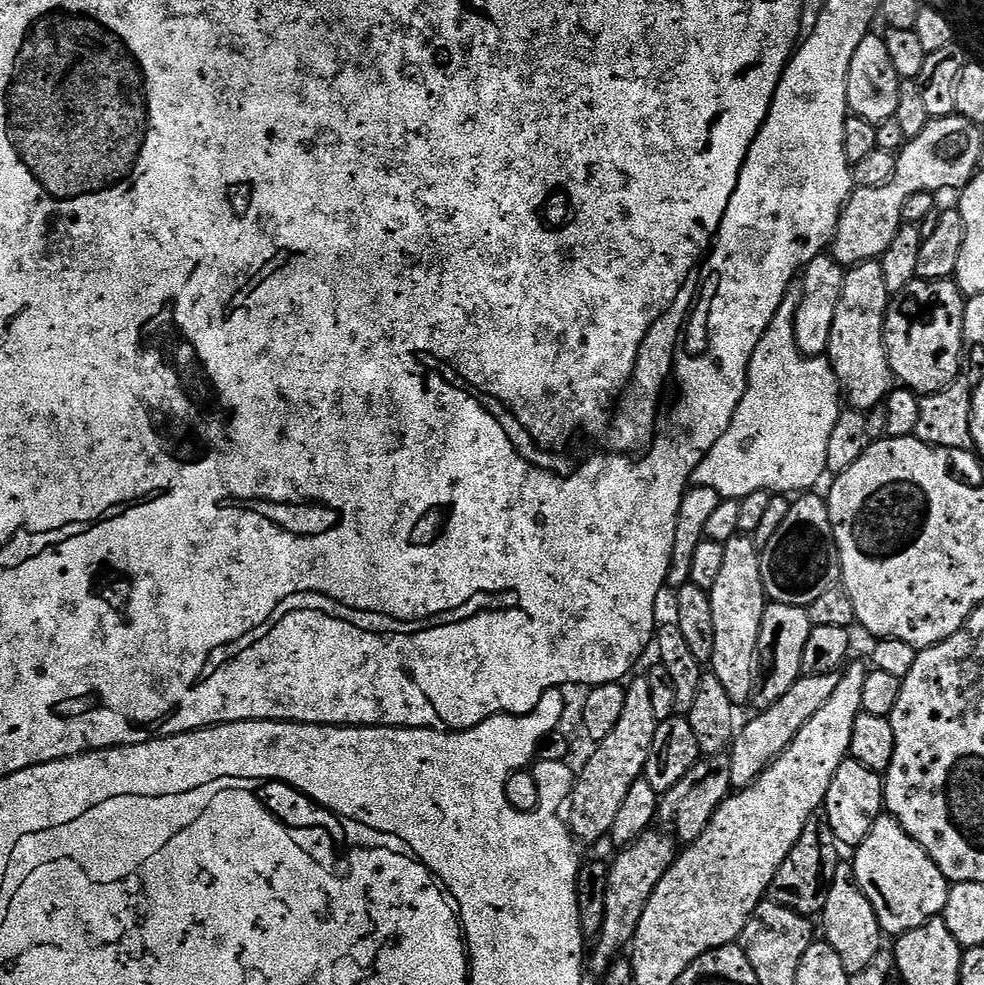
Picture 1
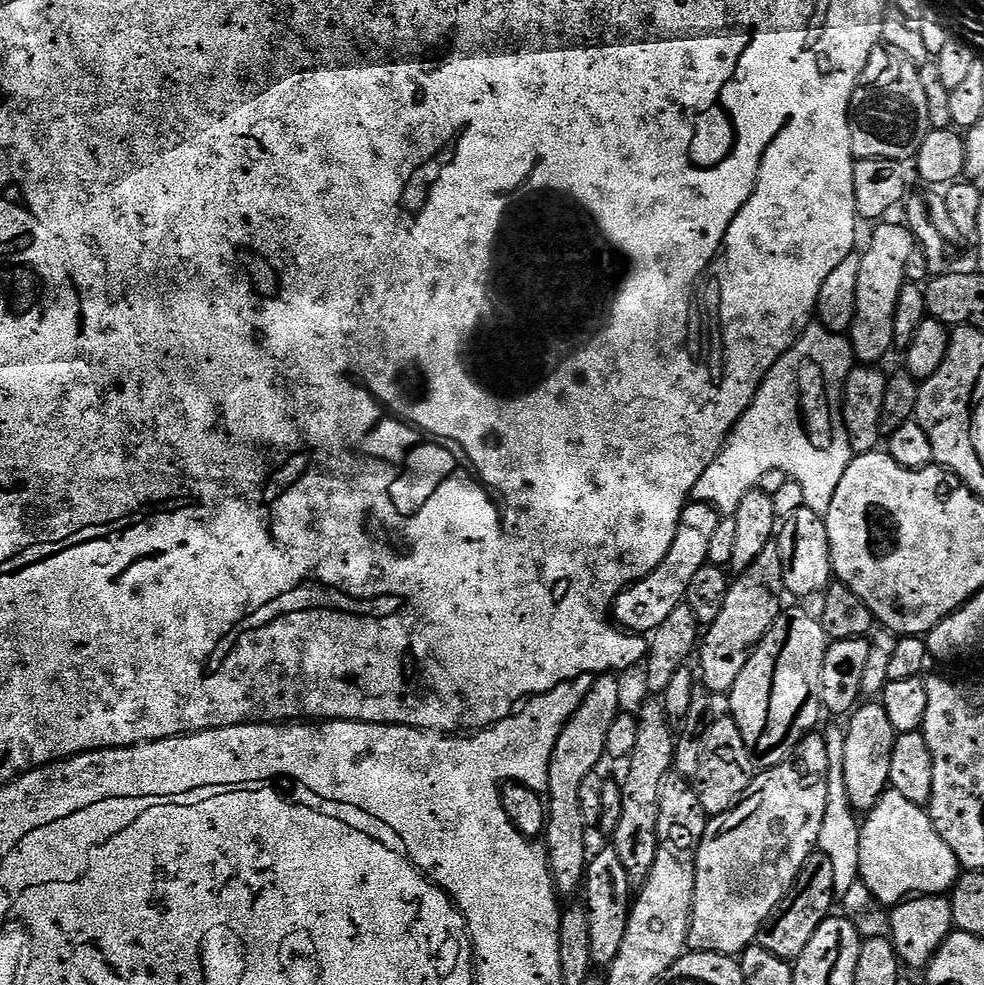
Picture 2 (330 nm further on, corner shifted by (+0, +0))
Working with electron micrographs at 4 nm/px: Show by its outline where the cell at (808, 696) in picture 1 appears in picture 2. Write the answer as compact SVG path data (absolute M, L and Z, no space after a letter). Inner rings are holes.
M813 730L808 733L806 739L795 750L791 760L782 762L773 768L765 768L757 771L752 778L752 785L744 793L743 800L738 801L729 812L724 812L721 816L714 816L709 819L706 826L706 834L700 840L700 844L694 849L694 867L696 870L696 881L694 882L694 902L692 903L692 925L688 931L688 948L693 952L713 952L723 956L739 957L740 953L753 947L757 943L760 931L764 929L764 924L768 917L776 911L776 907L784 901L784 896L792 888L793 882L798 878L802 866L809 860L812 853L817 851L820 835L822 834L822 818L826 818L826 802L828 801L828 775L832 759L826 754L826 742L824 736L819 731Z

